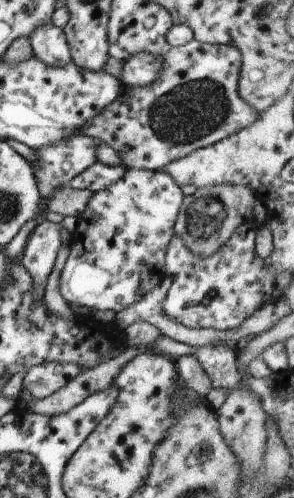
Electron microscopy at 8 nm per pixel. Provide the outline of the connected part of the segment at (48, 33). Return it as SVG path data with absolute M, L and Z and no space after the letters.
M44 24L44 26L36 28L36 32L32 32L29 39L36 60L44 62L46 66L66 68L73 62L65 32L60 27Z

